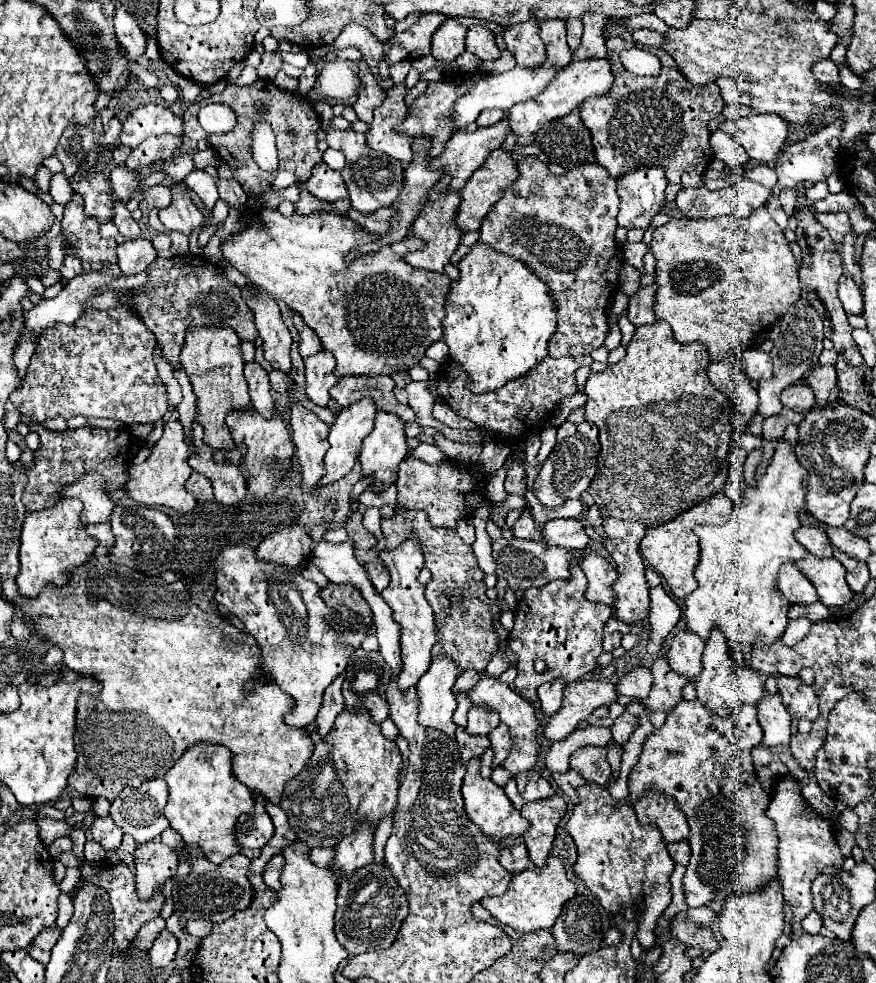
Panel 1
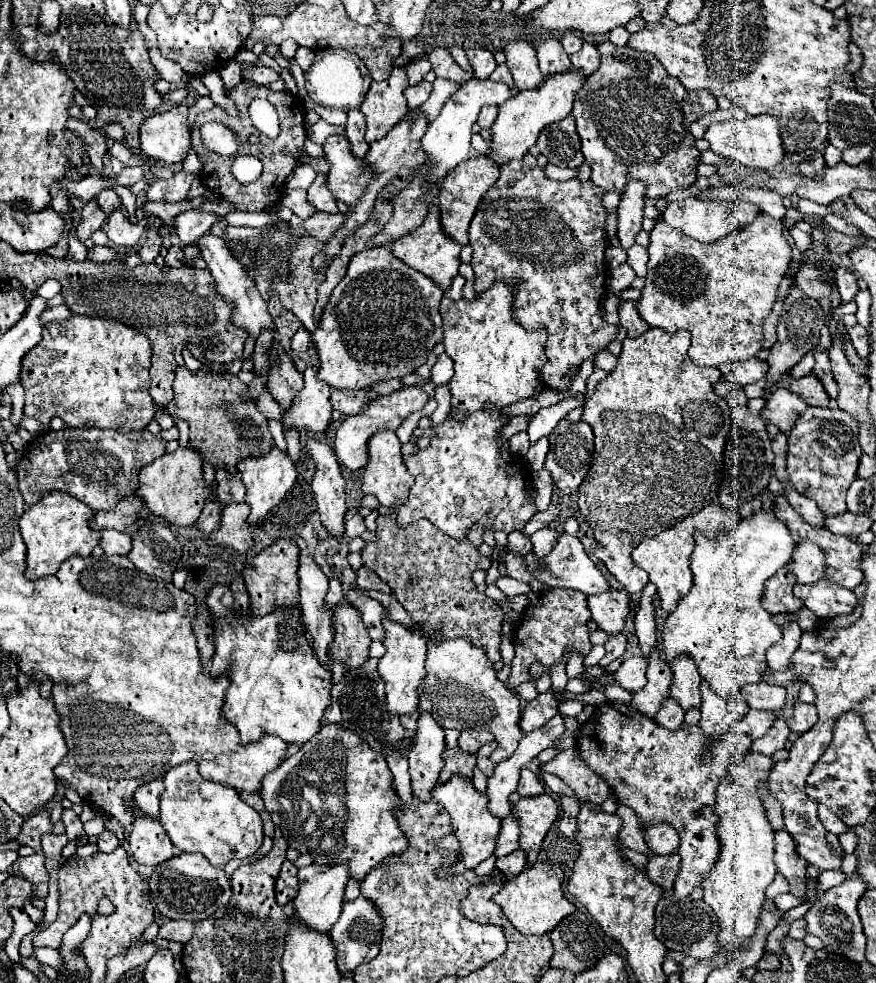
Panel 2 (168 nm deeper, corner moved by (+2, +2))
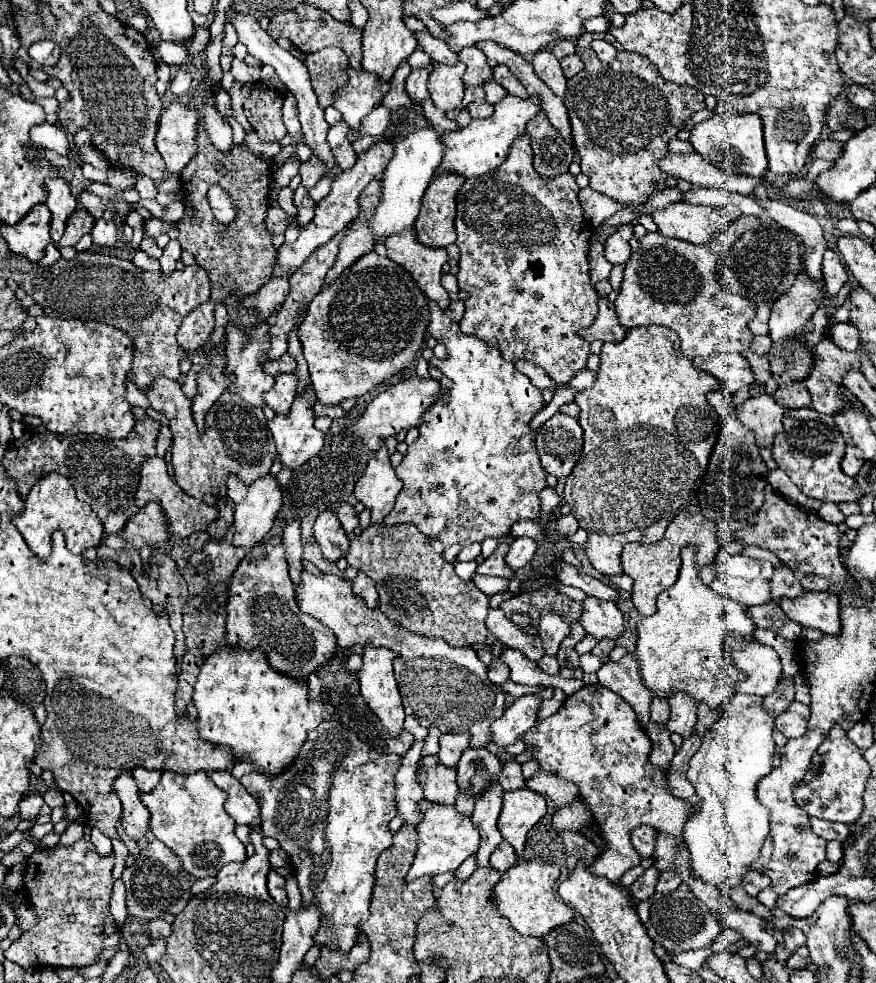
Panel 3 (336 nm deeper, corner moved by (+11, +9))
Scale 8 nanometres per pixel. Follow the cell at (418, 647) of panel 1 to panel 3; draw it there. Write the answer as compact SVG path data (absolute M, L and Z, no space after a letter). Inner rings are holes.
M366 647L364 653L362 653L362 667L356 671L356 679L358 679L358 685L360 685L360 695L364 697L370 711L388 729L390 737L396 737L402 731L406 713L404 713L402 701L400 701L396 679L394 679L392 659L394 659L394 653L390 649L386 649L386 647Z

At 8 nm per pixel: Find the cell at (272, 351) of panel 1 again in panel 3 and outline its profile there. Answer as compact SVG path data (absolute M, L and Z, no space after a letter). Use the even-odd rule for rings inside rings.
M294 373L276 377L274 387L270 391L266 391L266 395L264 395L266 405L270 409L274 409L274 413L278 413L278 415L288 415L294 395L296 395L296 385L298 385L298 377Z

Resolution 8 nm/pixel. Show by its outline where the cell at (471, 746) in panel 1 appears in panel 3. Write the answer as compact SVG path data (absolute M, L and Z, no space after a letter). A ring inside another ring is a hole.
M426 759L418 761L416 781L420 783L420 787L424 791L424 799L428 803L442 803L442 805L456 803L458 785L454 783L452 767L442 767L442 763L426 767Z

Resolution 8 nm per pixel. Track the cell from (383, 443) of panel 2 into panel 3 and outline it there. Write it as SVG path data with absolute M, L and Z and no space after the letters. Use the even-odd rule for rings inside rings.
M382 445L374 459L370 459L364 475L354 487L354 497L364 503L372 513L372 523L382 523L384 517L392 511L394 501L402 489L402 481L396 477L386 445Z

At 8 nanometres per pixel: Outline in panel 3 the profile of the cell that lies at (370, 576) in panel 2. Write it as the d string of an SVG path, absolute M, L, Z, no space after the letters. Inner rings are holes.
M358 573L358 577L352 581L352 589L354 589L354 595L364 601L366 607L376 607L378 605L378 593L376 593L374 581L368 575Z

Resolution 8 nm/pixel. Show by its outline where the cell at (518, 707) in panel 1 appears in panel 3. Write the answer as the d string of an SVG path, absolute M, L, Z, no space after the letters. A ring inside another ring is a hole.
M302 571L300 585L294 589L298 607L330 627L340 649L354 645L388 647L396 653L394 677L402 695L406 715L418 719L422 727L438 727L442 733L470 733L470 747L490 743L490 725L502 717L506 693L488 681L486 665L472 647L450 647L442 639L426 639L408 633L386 621L382 611L368 609L352 595L352 583L336 575L312 575Z

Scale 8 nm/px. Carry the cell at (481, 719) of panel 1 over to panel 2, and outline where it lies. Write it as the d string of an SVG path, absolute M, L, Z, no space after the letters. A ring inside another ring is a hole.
M465 728L459 736L459 748L463 752L477 752L483 744L493 742L495 736L489 730L477 730L477 728Z

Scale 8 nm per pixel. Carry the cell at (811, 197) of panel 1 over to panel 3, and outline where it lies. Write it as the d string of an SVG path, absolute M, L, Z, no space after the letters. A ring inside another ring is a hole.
M800 273L792 289L772 305L770 315L770 339L788 339L796 337L806 321L822 303L822 285L810 275Z

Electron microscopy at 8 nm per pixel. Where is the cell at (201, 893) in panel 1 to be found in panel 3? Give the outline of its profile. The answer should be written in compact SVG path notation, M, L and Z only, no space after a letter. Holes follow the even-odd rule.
M152 839L136 855L134 863L124 869L122 881L124 881L124 887L126 887L128 915L150 921L150 919L162 917L164 913L178 915L186 907L186 903L190 901L190 897L192 897L190 887L196 879L182 871L182 865L178 863L178 859L174 859L174 855L170 855L170 849L162 841Z

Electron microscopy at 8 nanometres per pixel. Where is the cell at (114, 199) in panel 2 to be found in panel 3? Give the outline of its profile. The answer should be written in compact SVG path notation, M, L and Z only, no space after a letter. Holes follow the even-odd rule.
M82 191L82 193L78 195L78 207L86 209L94 219L98 219L98 217L104 213L104 205L102 205L100 197L90 195L90 193L86 193L86 191Z

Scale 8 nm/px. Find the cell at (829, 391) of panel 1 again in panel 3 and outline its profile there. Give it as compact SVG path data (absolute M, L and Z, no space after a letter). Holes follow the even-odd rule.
M796 381L786 389L776 389L776 393L772 395L774 401L778 405L784 405L786 409L802 409L802 407L810 407L810 393L804 385L804 381ZM778 397L782 401L778 401Z

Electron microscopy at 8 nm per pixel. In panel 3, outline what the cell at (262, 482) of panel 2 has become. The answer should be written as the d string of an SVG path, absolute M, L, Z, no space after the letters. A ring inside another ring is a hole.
M230 475L228 483L226 483L226 493L228 499L234 503L234 539L232 545L234 547L254 547L258 545L266 533L272 529L276 515L282 507L282 493L278 489L278 481L270 475L254 481L252 485L244 485L242 481L238 481L238 477Z

